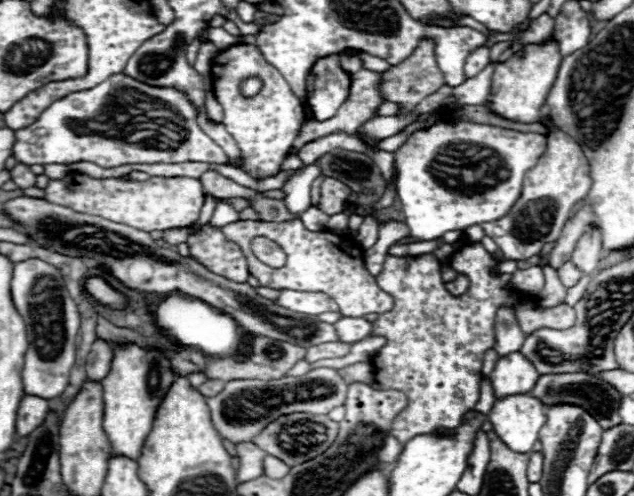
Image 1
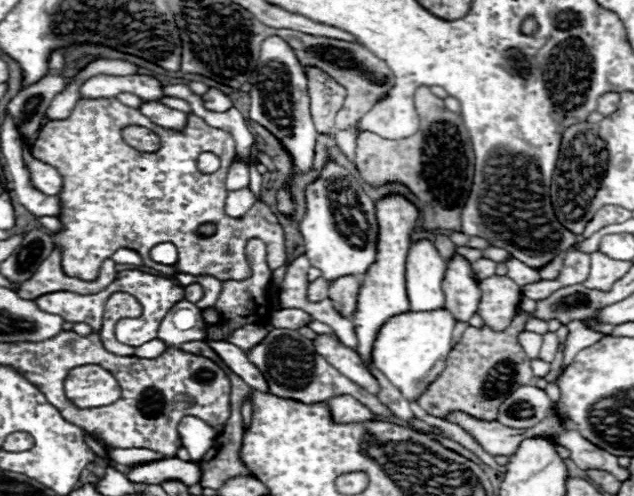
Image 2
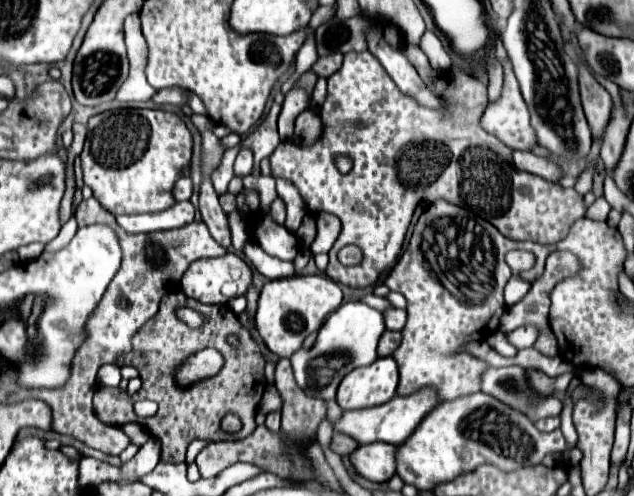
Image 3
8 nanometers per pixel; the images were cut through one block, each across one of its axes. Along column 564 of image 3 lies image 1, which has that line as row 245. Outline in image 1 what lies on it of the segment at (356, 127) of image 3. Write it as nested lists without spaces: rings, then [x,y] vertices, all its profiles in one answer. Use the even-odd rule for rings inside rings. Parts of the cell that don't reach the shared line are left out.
[[[206,226],[204,232],[200,232],[198,236],[188,236],[188,246],[190,246],[190,256],[202,262],[214,274],[226,276],[234,282],[248,280],[250,272],[242,250],[236,244],[228,242],[222,230]]]

